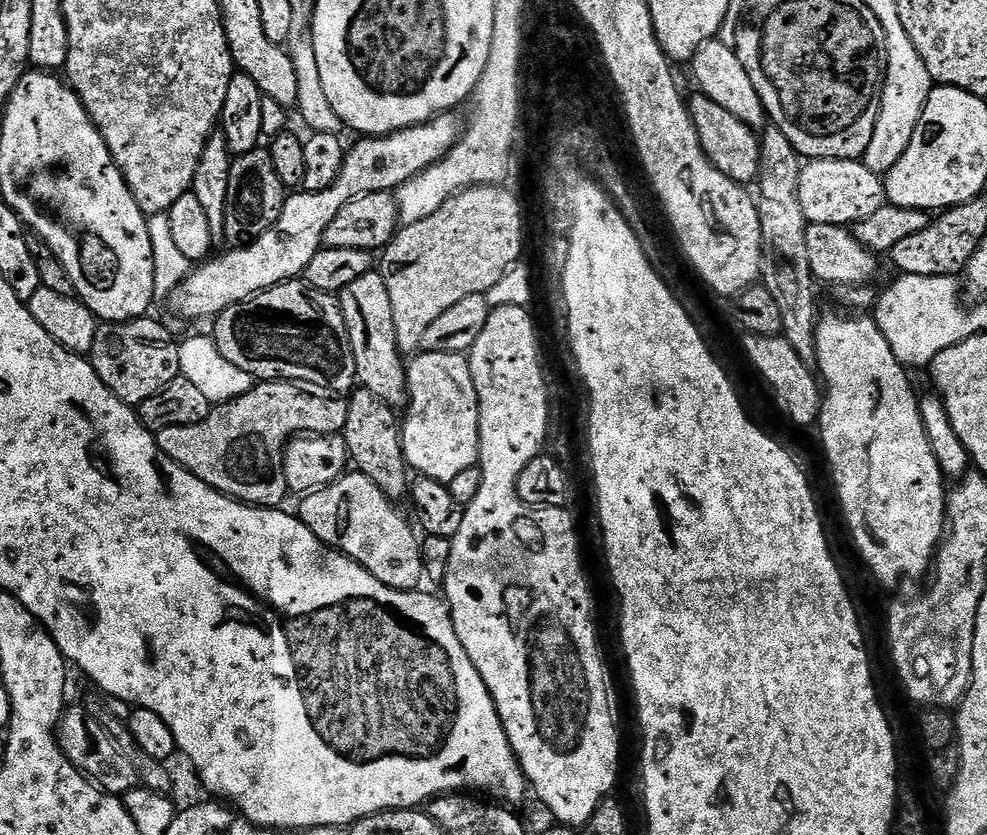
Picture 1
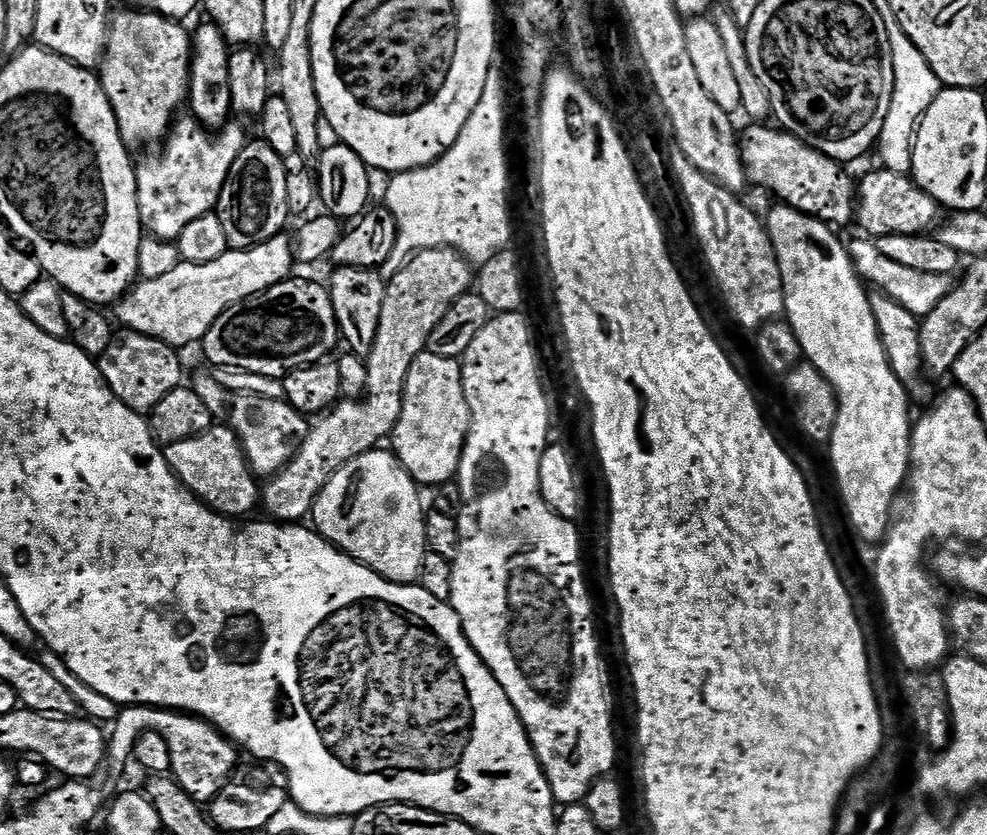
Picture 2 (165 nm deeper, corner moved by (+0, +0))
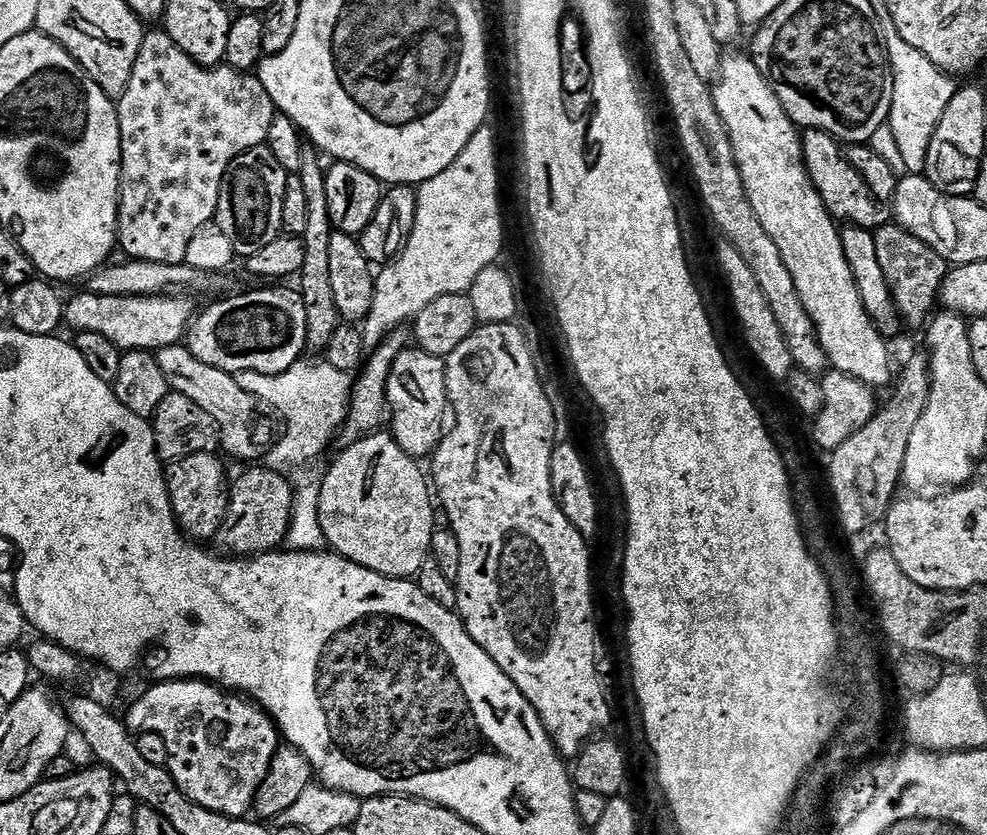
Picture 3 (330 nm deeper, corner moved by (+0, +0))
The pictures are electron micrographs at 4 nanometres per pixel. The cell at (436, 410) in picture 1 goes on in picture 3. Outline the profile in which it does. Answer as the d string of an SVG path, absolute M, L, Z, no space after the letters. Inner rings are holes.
M415 346L405 347L388 375L388 410L390 432L398 446L402 446L406 454L417 458L431 457L444 439L446 421L450 416L445 361Z

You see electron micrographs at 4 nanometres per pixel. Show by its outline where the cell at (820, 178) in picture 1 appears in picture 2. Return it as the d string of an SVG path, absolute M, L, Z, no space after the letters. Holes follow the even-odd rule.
M875 172L863 177L858 184L858 224L865 228L869 237L889 236L890 234L902 234L903 236L914 236L924 234L929 231L928 227L932 223L937 223L936 215L942 212L941 205L937 204L936 199L930 194L923 192L916 185L911 175L903 172Z

